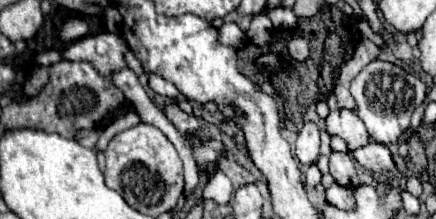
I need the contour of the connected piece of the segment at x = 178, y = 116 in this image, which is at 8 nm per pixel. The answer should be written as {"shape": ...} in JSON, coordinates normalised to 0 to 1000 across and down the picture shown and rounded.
{"shape":[[[404,466],[381,475],[381,484],[372,493],[372,511],[376,511],[376,530],[385,530],[385,548],[394,548],[394,566],[404,575],[404,594],[408,594],[413,612],[454,603],[454,584],[459,584],[459,548],[454,548],[450,530],[422,521],[422,511],[408,493]]]}

